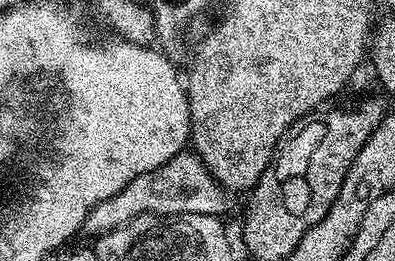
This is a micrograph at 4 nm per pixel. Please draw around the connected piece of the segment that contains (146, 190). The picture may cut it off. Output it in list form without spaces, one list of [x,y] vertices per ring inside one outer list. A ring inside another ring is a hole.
[[[184,152],[173,156],[161,168],[153,168],[153,172],[141,172],[137,180],[129,180],[117,196],[97,204],[89,212],[83,222],[82,233],[98,236],[108,234],[111,230],[123,226],[129,220],[141,214],[213,214],[224,216],[231,210],[232,191],[223,187],[205,168],[205,164],[194,152]]]

